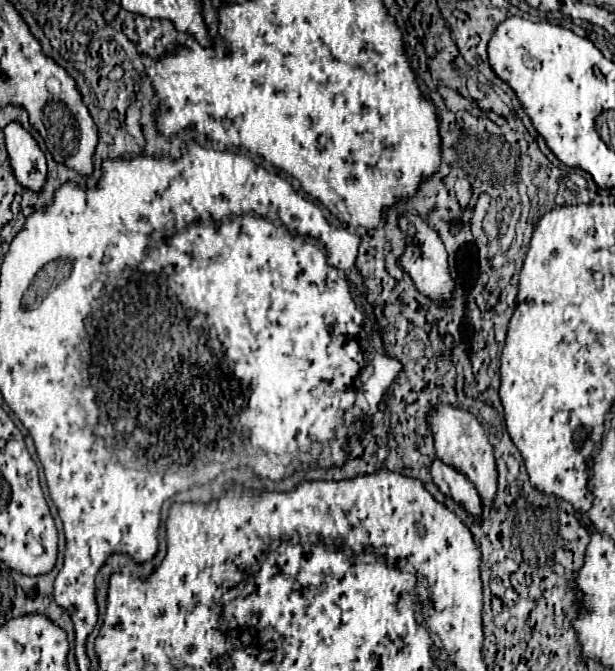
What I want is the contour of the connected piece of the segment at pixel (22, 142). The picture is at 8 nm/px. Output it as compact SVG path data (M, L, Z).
M18 123L6 125L4 135L16 181L26 189L40 191L46 181L46 157L38 143Z

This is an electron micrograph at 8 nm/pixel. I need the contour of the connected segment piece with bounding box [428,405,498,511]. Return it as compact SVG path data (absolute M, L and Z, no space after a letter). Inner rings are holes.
M438 405L430 411L428 423L430 423L430 429L434 433L436 457L442 463L450 465L452 469L460 471L462 475L466 475L472 481L472 485L476 487L484 509L492 511L496 491L498 491L498 471L496 471L496 461L494 461L494 449L488 443L480 421L464 409L456 409L450 405Z

